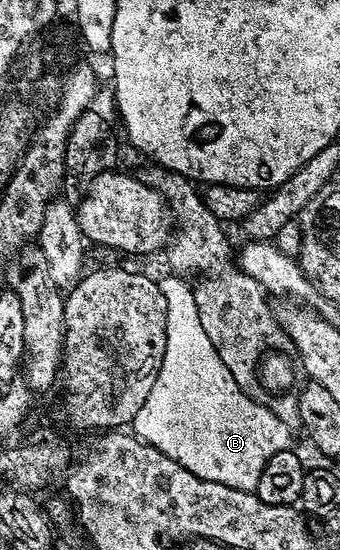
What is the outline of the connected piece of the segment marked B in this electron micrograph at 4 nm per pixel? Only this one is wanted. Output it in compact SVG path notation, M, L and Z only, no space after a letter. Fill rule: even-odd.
M173 272L167 275L157 279L166 301L164 354L144 408L134 417L133 433L204 480L254 491L264 464L276 452L291 449L291 423L280 420L238 387L200 324L191 283Z

